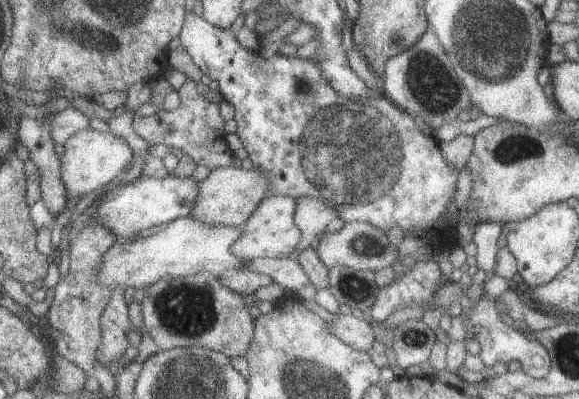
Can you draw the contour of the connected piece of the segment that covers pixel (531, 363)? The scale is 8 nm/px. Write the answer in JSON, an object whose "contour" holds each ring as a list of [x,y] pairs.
{"contour":[[[484,292],[483,298],[475,304],[475,307],[467,313],[466,321],[472,323],[475,339],[481,347],[479,356],[485,366],[490,367],[498,362],[507,364],[512,359],[516,359],[520,361],[522,371],[533,378],[543,378],[550,371],[550,356],[546,348],[540,342],[526,338],[522,332],[512,326],[504,324],[500,319],[494,298]]]}

